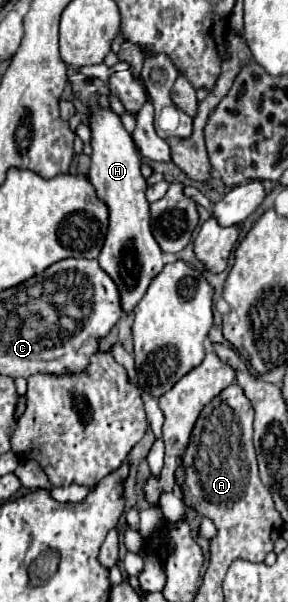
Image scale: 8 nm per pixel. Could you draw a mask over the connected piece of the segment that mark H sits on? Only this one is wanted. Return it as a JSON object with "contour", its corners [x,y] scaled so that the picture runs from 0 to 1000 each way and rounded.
{"contour":[[[247,121],[240,135],[253,141],[253,151],[267,161],[316,178],[316,284],[309,301],[323,304],[337,327],[372,341],[378,347],[378,380],[365,390],[358,414],[344,420],[344,440],[351,447],[392,463],[392,470],[413,480],[420,493],[420,513],[427,523],[455,520],[476,503],[510,487],[517,470],[538,463],[538,457],[573,444],[566,420],[545,407],[545,400],[524,390],[517,374],[517,337],[503,331],[503,294],[490,291],[490,264],[469,251],[455,224],[434,218],[413,191],[385,181],[351,181],[337,174],[337,148],[316,138],[295,138],[309,128],[281,121]]]}

